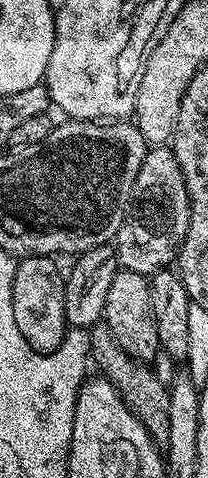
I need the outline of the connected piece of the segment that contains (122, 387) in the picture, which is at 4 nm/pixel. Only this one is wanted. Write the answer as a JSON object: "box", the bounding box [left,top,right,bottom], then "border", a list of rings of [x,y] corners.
{"box":[90,325,169,445],"border":[[[96,325],[90,328],[91,335],[91,359],[99,366],[98,374],[108,379],[117,389],[119,396],[129,405],[129,409],[145,425],[145,429],[151,435],[156,445],[166,444],[169,437],[169,387],[166,382],[159,380],[157,372],[151,368],[150,362],[135,359],[121,345],[117,345],[117,337],[106,325]]]}

